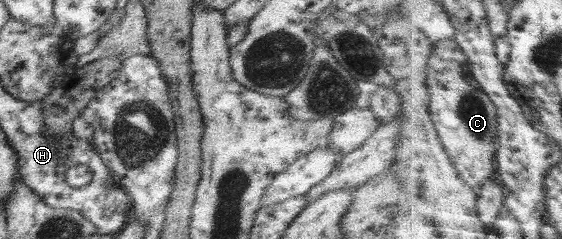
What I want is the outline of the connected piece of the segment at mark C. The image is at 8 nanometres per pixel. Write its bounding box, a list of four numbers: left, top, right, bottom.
[428,37,500,194]

